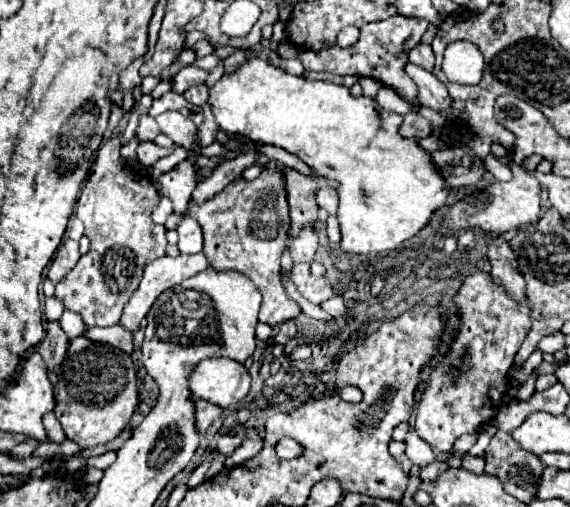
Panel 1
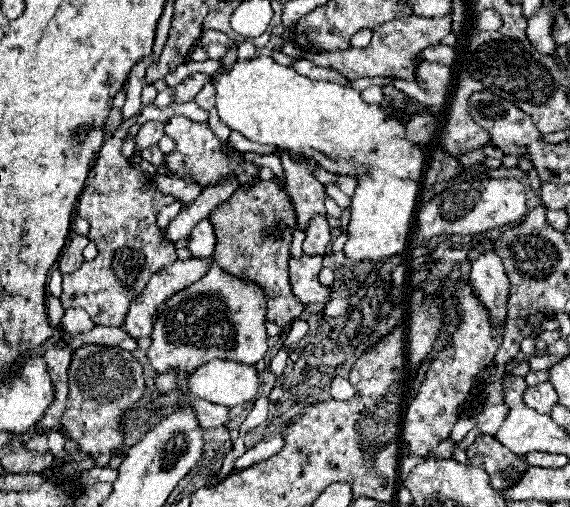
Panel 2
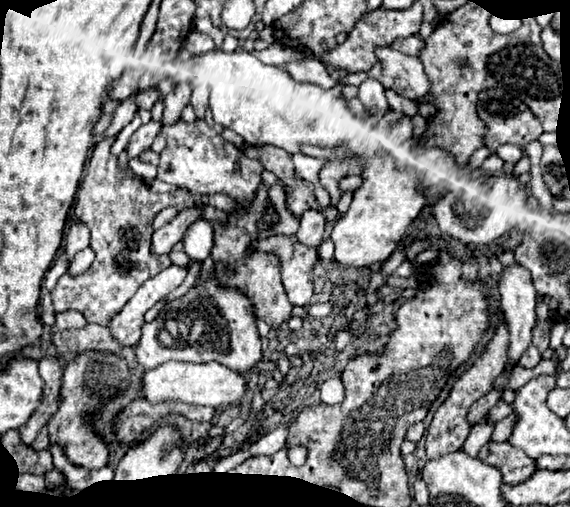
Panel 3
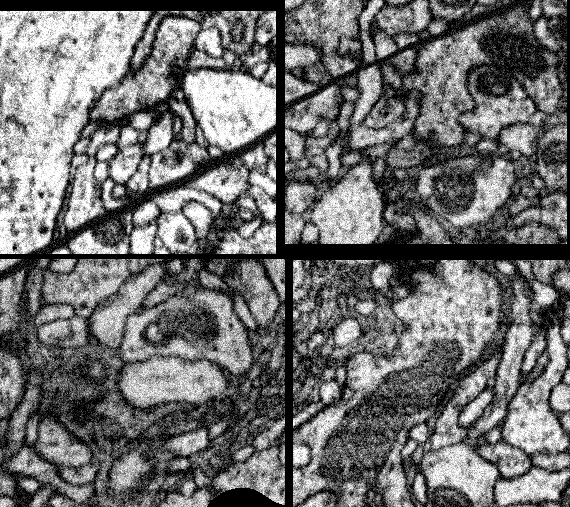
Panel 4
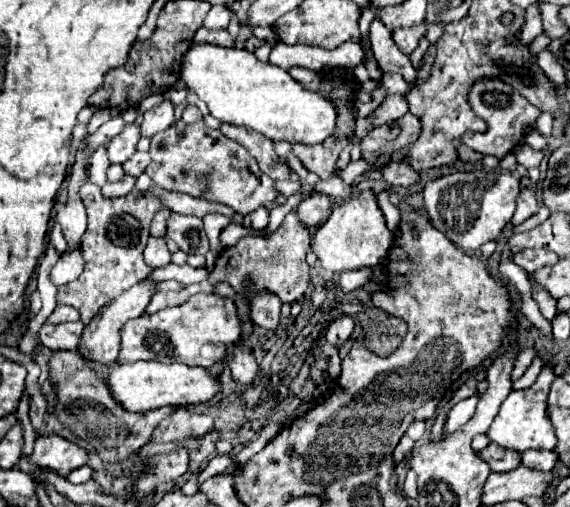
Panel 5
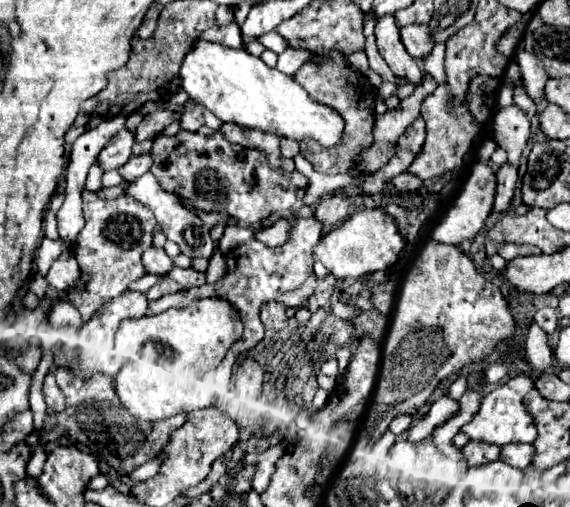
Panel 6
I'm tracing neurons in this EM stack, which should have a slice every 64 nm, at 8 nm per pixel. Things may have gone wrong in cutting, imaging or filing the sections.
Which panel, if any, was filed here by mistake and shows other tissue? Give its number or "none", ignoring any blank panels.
none

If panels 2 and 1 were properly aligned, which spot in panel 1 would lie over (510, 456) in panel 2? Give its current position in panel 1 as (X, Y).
(521, 457)

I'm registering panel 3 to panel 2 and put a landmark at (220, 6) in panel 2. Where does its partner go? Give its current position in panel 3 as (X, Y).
(205, 3)

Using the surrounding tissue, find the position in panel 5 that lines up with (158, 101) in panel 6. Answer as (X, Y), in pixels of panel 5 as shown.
(156, 99)

